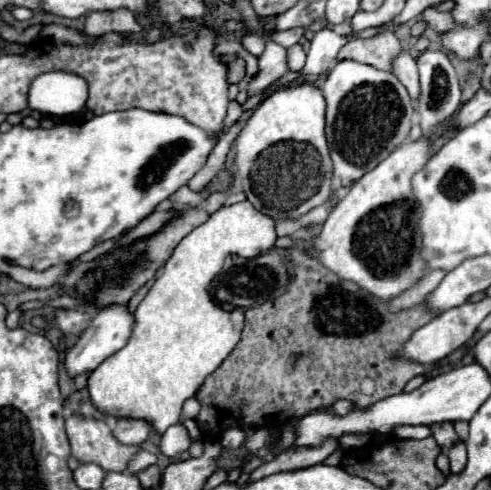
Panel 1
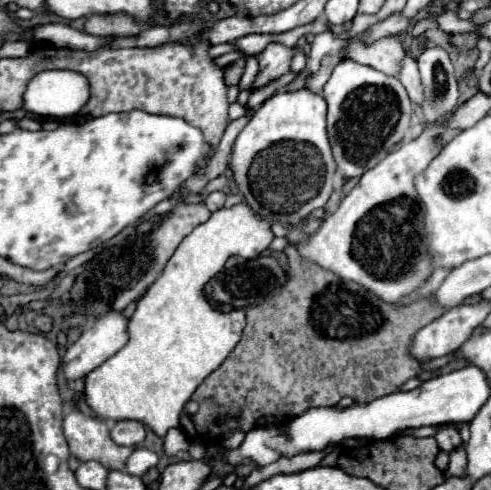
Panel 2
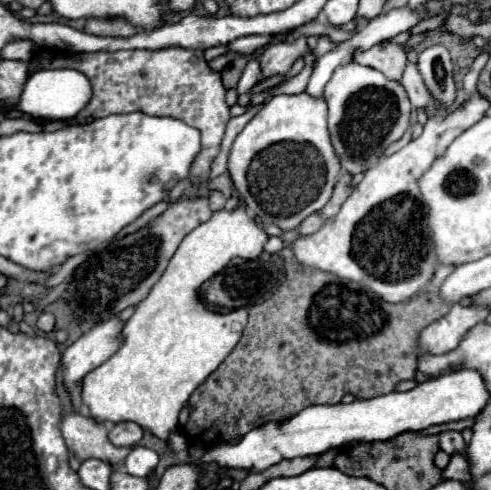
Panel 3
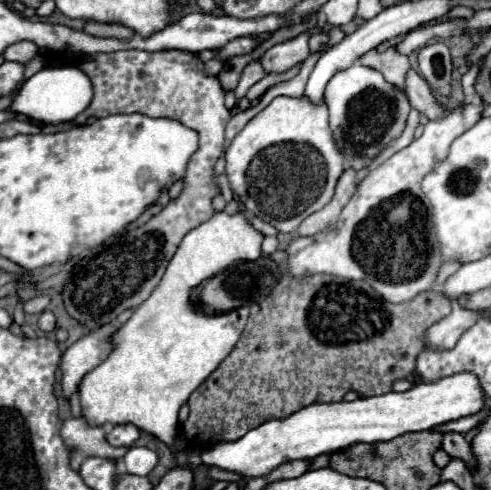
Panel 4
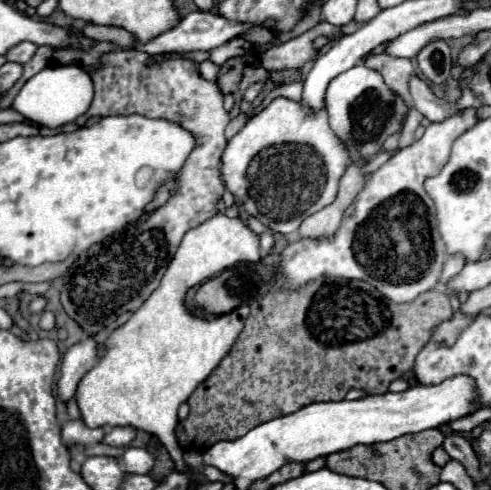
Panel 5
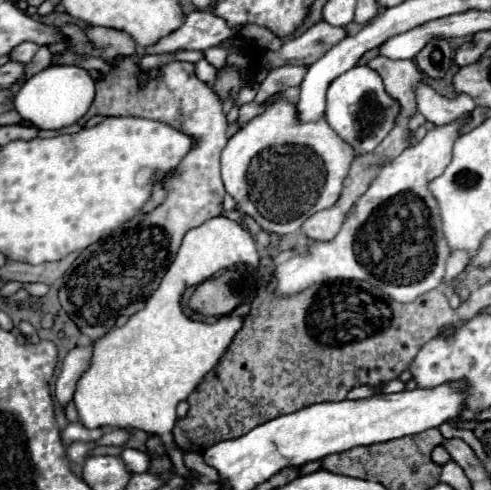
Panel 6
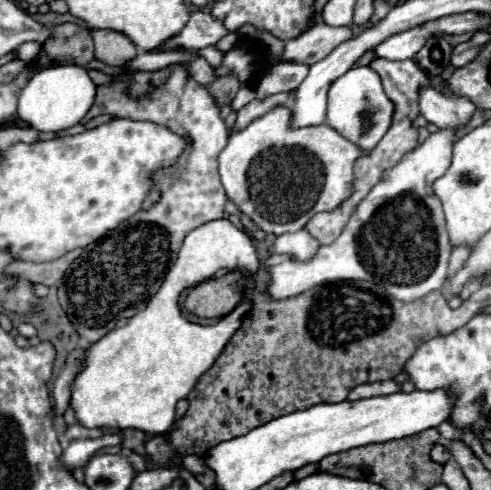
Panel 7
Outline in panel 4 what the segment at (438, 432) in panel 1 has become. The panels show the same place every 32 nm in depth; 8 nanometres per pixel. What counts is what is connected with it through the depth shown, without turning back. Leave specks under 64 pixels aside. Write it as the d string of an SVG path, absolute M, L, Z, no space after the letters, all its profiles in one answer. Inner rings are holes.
M446 432L444 438L442 438L442 446L440 446L448 456L452 458L462 458L470 472L474 474L474 460L472 460L472 452L470 452L470 444L464 440L462 434L458 432Z

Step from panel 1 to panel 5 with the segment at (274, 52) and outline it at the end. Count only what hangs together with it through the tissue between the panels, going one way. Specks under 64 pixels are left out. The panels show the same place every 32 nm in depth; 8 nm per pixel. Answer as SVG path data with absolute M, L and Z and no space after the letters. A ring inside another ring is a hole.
M320 22L318 26L314 26L312 30L304 32L302 36L288 40L284 44L272 46L270 50L266 50L260 58L262 66L268 72L280 72L280 70L288 70L288 68L300 68L304 62L314 60L318 56L318 50L312 48L312 40L316 36L336 36L340 32L340 28L328 24L328 22Z

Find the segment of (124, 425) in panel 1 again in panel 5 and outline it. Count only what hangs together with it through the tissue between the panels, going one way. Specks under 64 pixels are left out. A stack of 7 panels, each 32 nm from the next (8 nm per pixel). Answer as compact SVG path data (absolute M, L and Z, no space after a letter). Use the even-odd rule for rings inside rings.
M118 426L118 428L112 428L110 434L104 436L104 442L106 444L112 444L112 446L130 446L130 442L136 438L136 428L132 426Z

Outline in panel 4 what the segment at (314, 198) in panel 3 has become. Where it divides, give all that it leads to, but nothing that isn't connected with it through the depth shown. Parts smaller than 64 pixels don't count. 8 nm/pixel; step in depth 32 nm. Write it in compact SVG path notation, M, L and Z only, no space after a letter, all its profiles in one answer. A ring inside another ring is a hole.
M306 96L274 98L244 126L240 134L236 134L230 148L226 150L226 176L230 188L248 212L264 222L270 222L280 232L294 232L306 216L324 208L334 196L334 188L342 170L344 156L336 152L336 144L328 128L328 108L324 102L310 102Z

